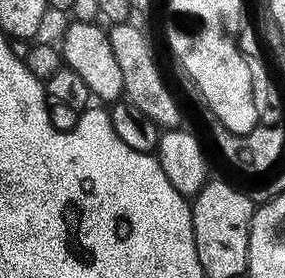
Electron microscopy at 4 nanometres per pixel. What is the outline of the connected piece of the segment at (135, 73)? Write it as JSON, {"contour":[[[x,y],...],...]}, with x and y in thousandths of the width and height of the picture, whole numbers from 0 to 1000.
{"contour":[[[467,83],[411,86],[382,112],[393,173],[428,273],[435,273],[439,356],[561,468],[618,468],[639,450],[639,403],[554,245],[540,187],[509,122]]]}

